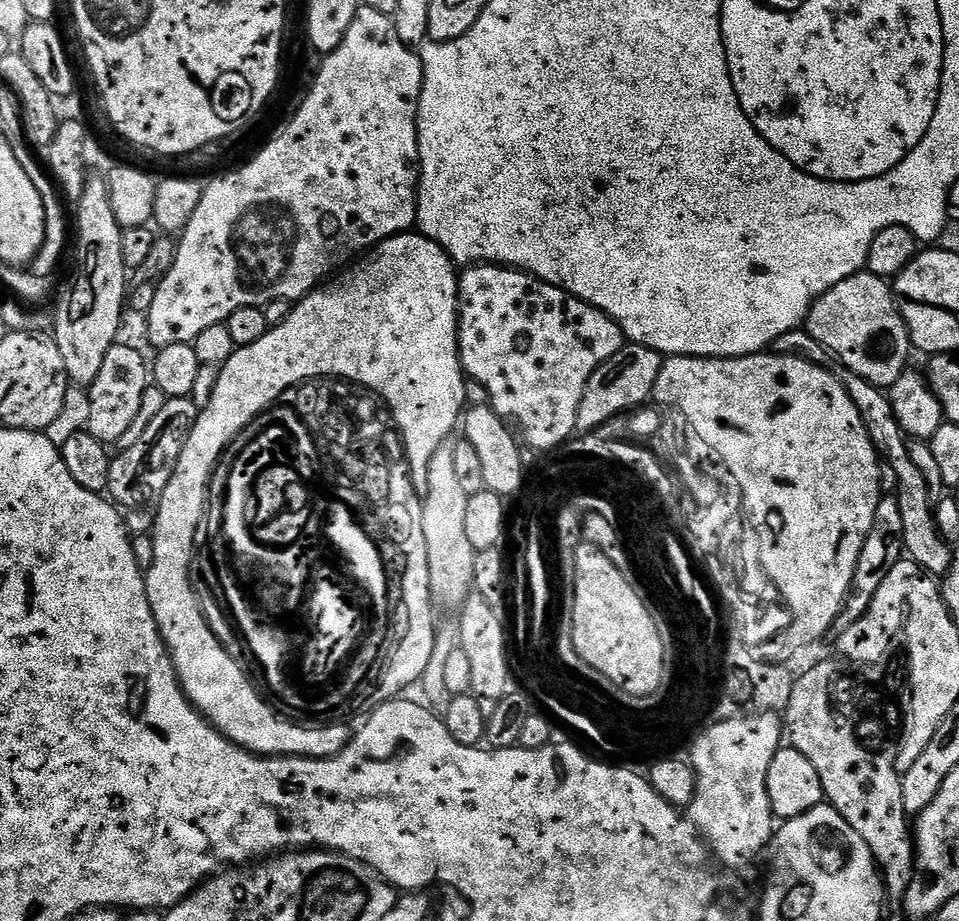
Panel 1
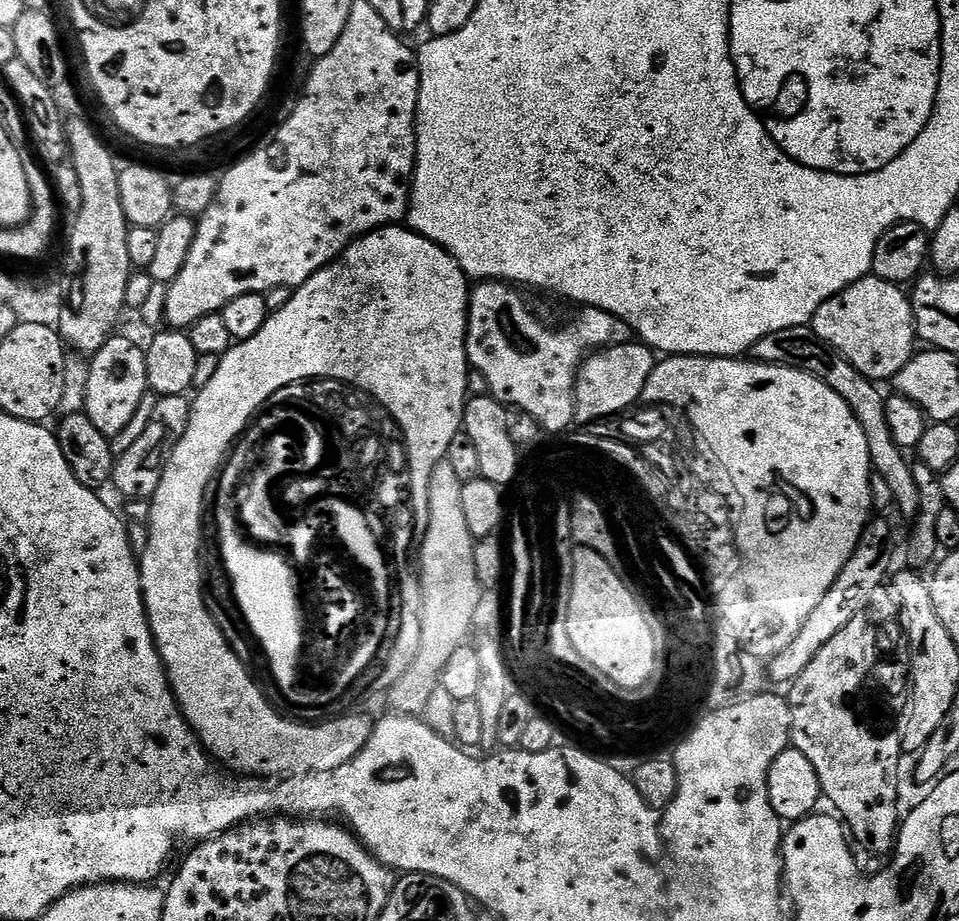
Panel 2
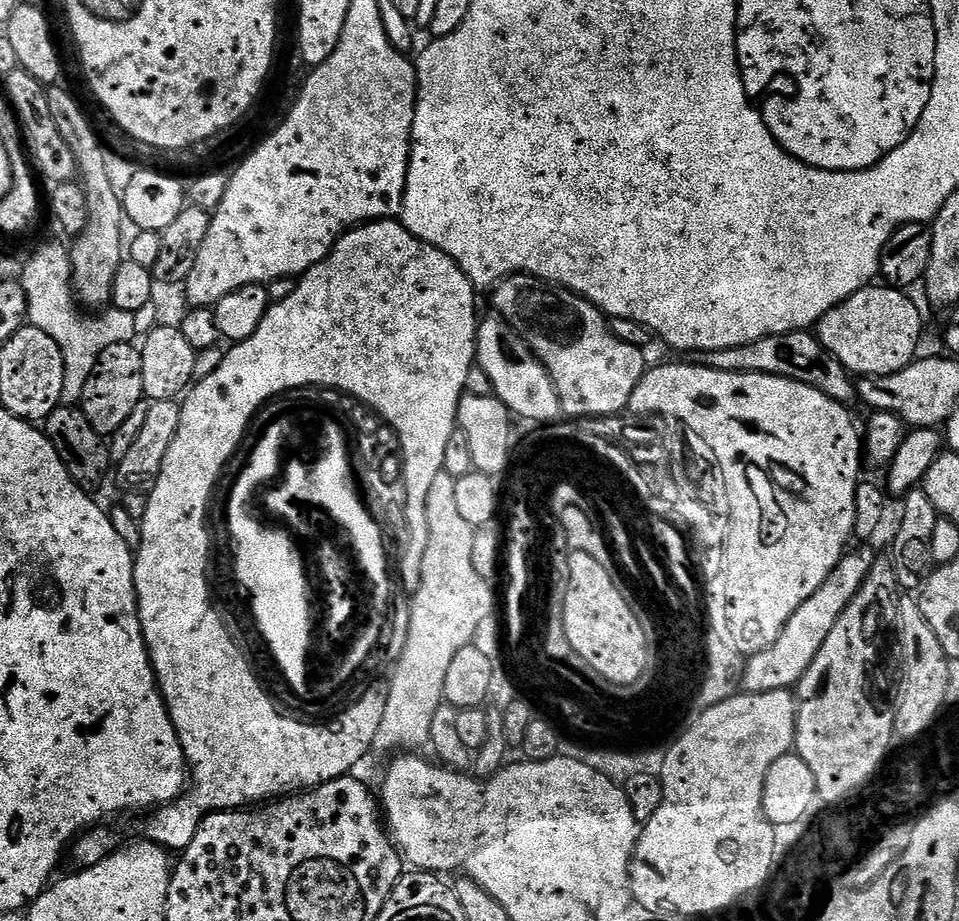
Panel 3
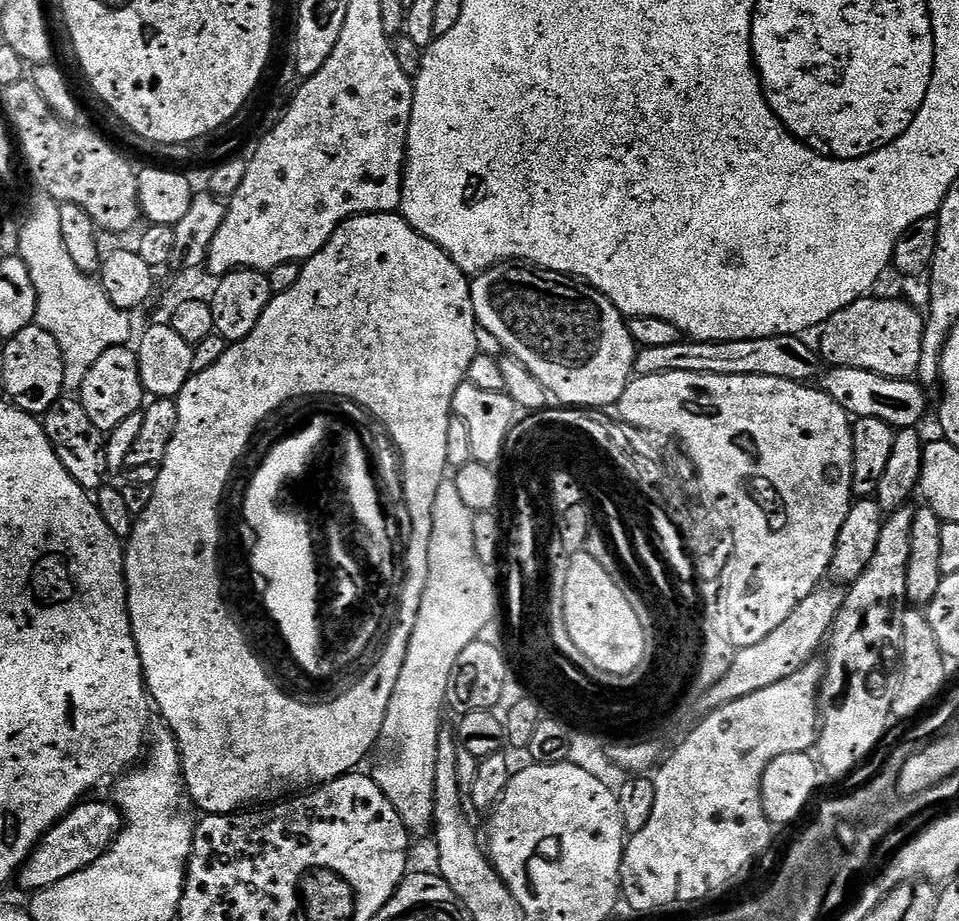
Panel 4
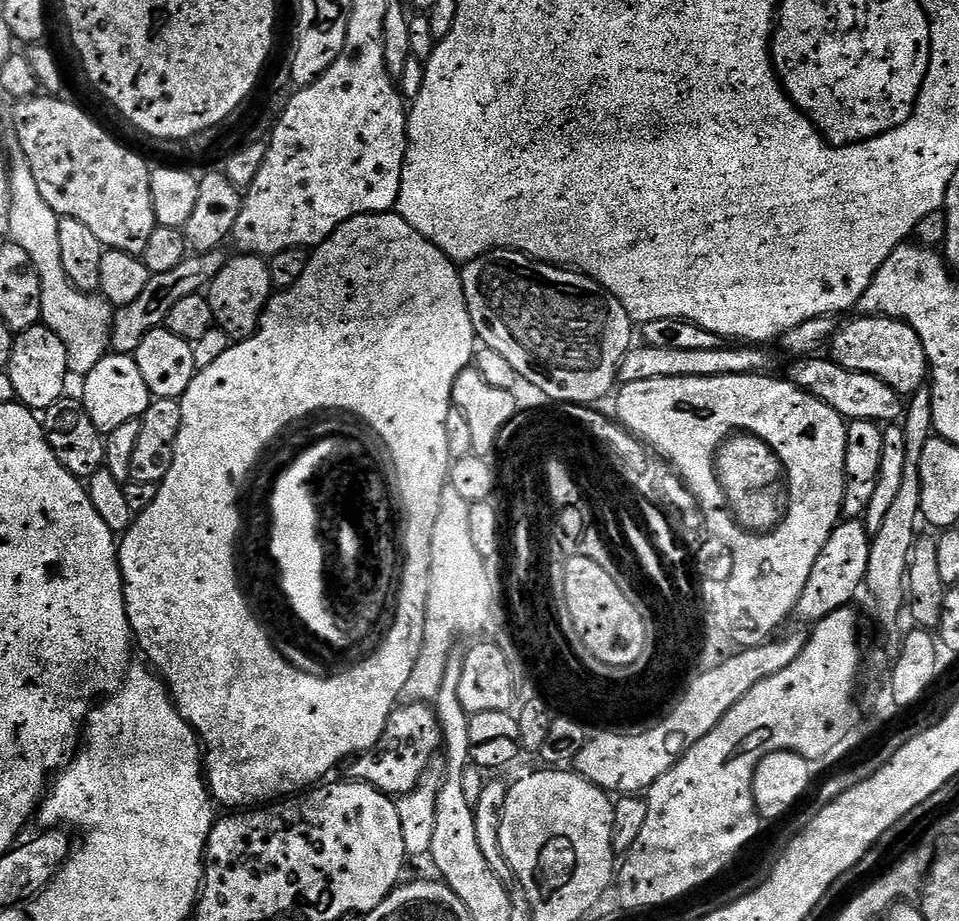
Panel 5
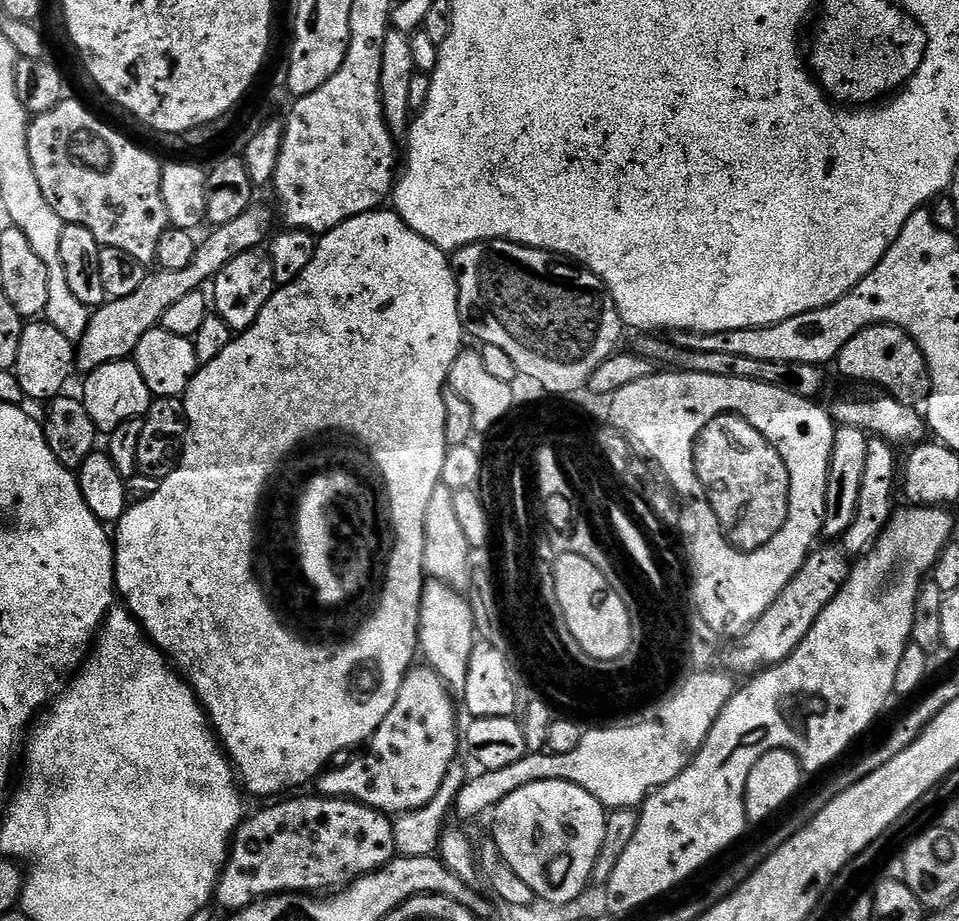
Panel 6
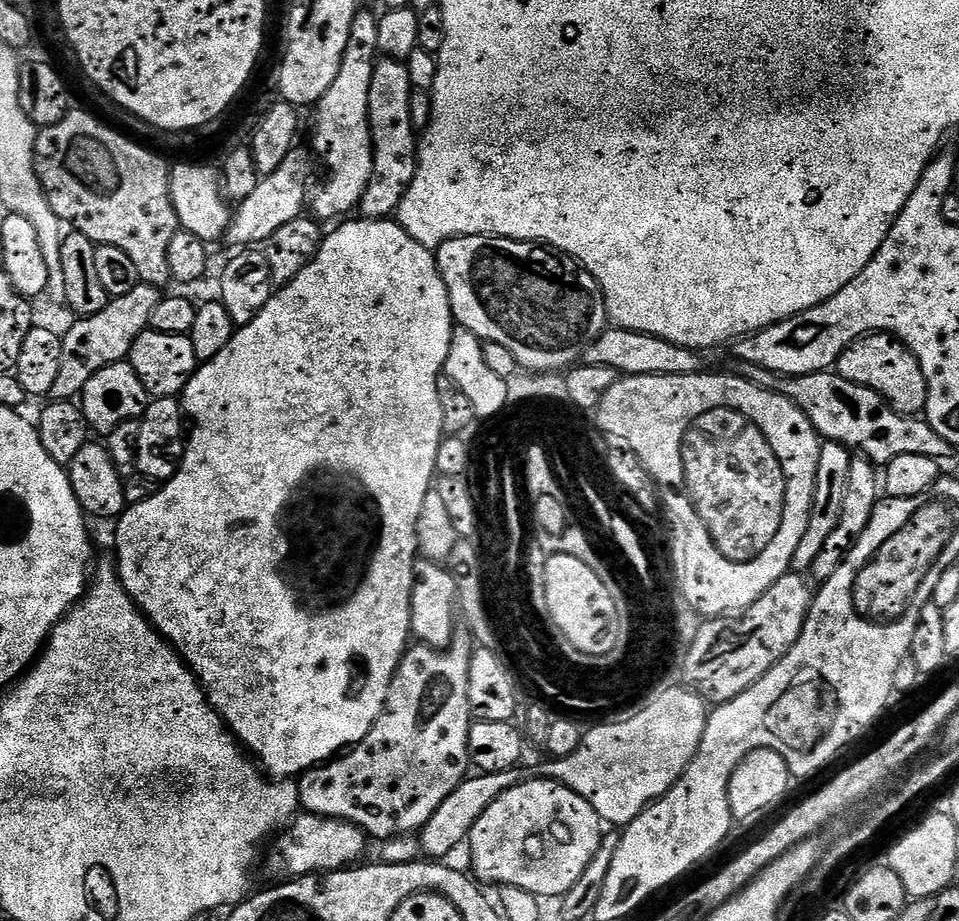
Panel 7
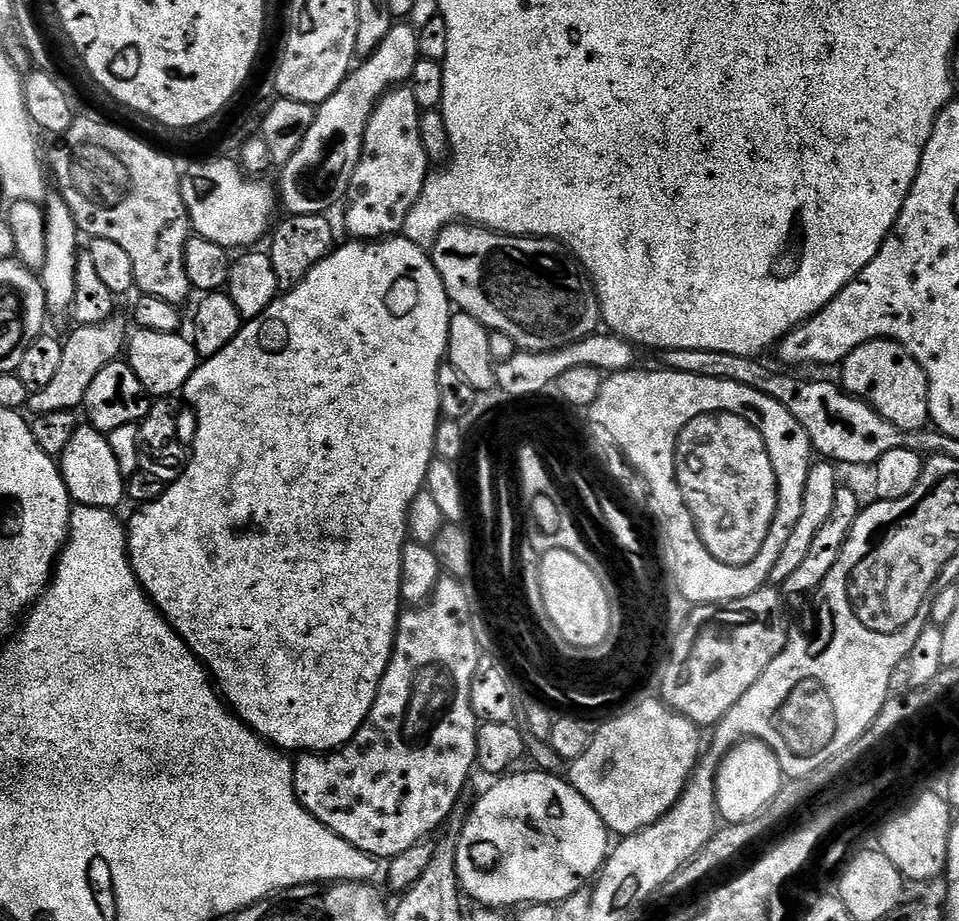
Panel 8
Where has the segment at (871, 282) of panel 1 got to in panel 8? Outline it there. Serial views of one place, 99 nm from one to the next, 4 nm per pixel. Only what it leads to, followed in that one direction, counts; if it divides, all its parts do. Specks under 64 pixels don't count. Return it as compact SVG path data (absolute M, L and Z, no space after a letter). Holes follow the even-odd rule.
M867 340L848 355L843 362L842 371L844 391L865 400L874 411L882 414L882 418L886 418L886 422L898 426L901 432L919 432L929 427L928 379L922 366L900 344L894 343L893 340Z

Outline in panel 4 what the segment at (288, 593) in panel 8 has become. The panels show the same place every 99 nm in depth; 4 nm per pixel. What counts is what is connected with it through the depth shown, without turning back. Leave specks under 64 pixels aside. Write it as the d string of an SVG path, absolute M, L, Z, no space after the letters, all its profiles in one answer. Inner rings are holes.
M371 212L365 216L351 216L344 224L336 227L335 234L328 239L326 246L318 250L310 259L303 261L298 282L290 286L290 290L273 295L258 326L244 340L237 340L224 351L222 358L214 362L206 370L192 375L175 397L176 429L168 440L168 449L164 452L164 461L160 464L160 473L152 484L152 501L142 515L135 517L132 535L127 537L124 554L124 578L128 581L128 613L132 619L132 632L136 635L136 645L140 651L140 661L144 666L144 678L155 707L164 715L169 724L171 735L176 737L180 747L180 755L184 765L184 786L186 796L201 808L201 813L209 816L230 816L234 812L251 809L253 806L267 806L279 802L293 794L303 793L321 784L328 784L339 776L359 769L360 763L368 756L368 751L380 740L387 707L395 688L396 676L400 673L401 661L388 658L384 667L384 676L368 676L355 681L349 692L341 694L337 700L329 704L317 702L314 706L295 703L288 696L280 696L276 688L272 688L272 680L264 676L260 664L252 660L252 652L248 652L248 644L240 640L240 632L232 628L232 620L224 616L224 604L220 604L220 588L216 588L216 500L220 500L220 491L224 485L224 476L228 476L228 468L232 468L232 460L236 460L236 452L244 448L248 440L248 432L261 420L264 412L272 412L280 400L288 400L288 396L296 396L296 392L344 392L344 396L356 396L363 404L368 404L372 412L380 412L388 424L392 424L392 432L396 440L400 440L400 448L404 448L404 460L408 460L408 503L406 522L412 526L407 533L412 539L412 555L406 560L413 574L419 573L428 562L428 547L432 537L432 515L434 514L434 498L438 494L440 484L446 478L444 471L449 471L447 456L448 432L454 425L452 403L460 384L465 383L470 362L481 351L480 336L476 322L476 302L472 298L472 285L463 270L446 255L434 242L430 242L408 225L403 215L396 212Z

